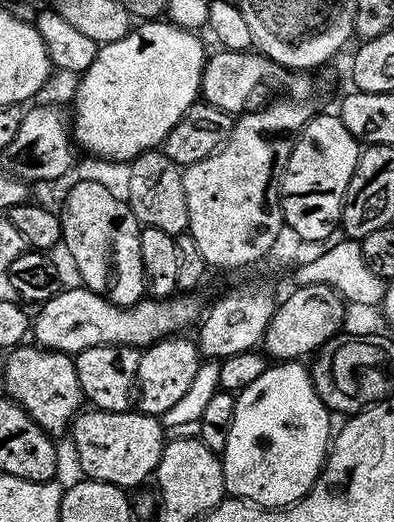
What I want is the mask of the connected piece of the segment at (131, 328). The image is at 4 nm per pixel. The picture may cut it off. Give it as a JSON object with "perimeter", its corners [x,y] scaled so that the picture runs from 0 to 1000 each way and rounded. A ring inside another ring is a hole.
{"perimeter":[[[190,546],[170,557],[170,554],[155,554],[142,559],[137,569],[127,569],[112,580],[99,582],[96,594],[102,596],[94,603],[86,603],[86,617],[79,621],[76,634],[86,644],[91,640],[89,655],[99,663],[124,670],[124,672],[160,672],[168,680],[193,682],[201,672],[216,672],[231,665],[246,665],[249,661],[289,661],[292,665],[343,665],[348,669],[363,669],[368,665],[383,665],[391,657],[404,657],[406,651],[421,649],[437,644],[444,644],[449,638],[464,636],[457,634],[464,626],[477,626],[500,617],[503,596],[497,603],[497,580],[492,575],[482,573],[487,569],[429,569],[424,573],[391,573],[383,569],[368,569],[355,575],[353,580],[345,580],[335,588],[292,588],[274,573],[261,573],[256,565],[241,565],[239,559],[226,557],[221,550],[211,546]]]}

